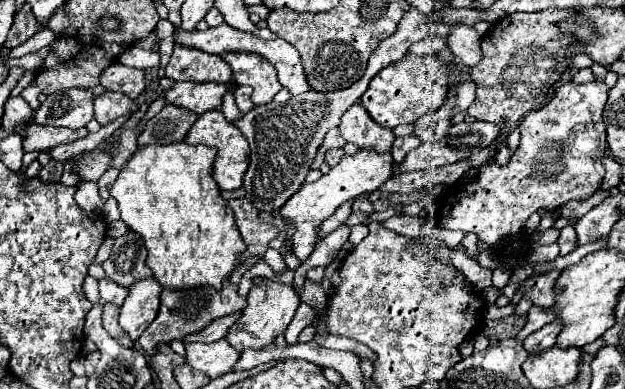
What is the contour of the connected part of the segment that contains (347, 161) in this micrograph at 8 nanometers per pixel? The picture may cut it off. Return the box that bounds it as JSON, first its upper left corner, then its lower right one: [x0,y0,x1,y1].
[281,149,393,263]

